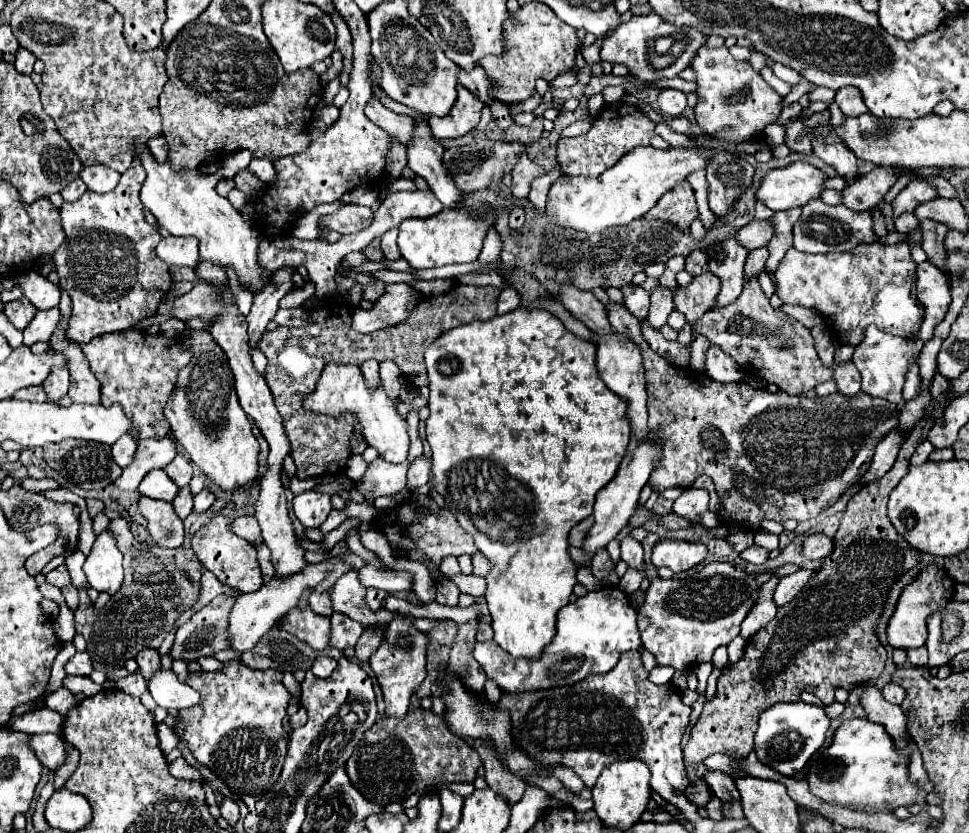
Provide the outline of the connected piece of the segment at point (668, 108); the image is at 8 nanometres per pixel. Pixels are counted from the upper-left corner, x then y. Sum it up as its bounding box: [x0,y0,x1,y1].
[658,89,686,117]

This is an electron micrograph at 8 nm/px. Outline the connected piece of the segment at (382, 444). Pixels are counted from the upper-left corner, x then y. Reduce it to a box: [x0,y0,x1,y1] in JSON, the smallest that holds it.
[302,363,410,463]

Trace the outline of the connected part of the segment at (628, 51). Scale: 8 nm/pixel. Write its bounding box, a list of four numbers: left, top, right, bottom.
[600,13,696,81]

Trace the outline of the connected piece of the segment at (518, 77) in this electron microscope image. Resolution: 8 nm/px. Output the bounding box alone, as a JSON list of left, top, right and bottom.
[480,1,578,103]

